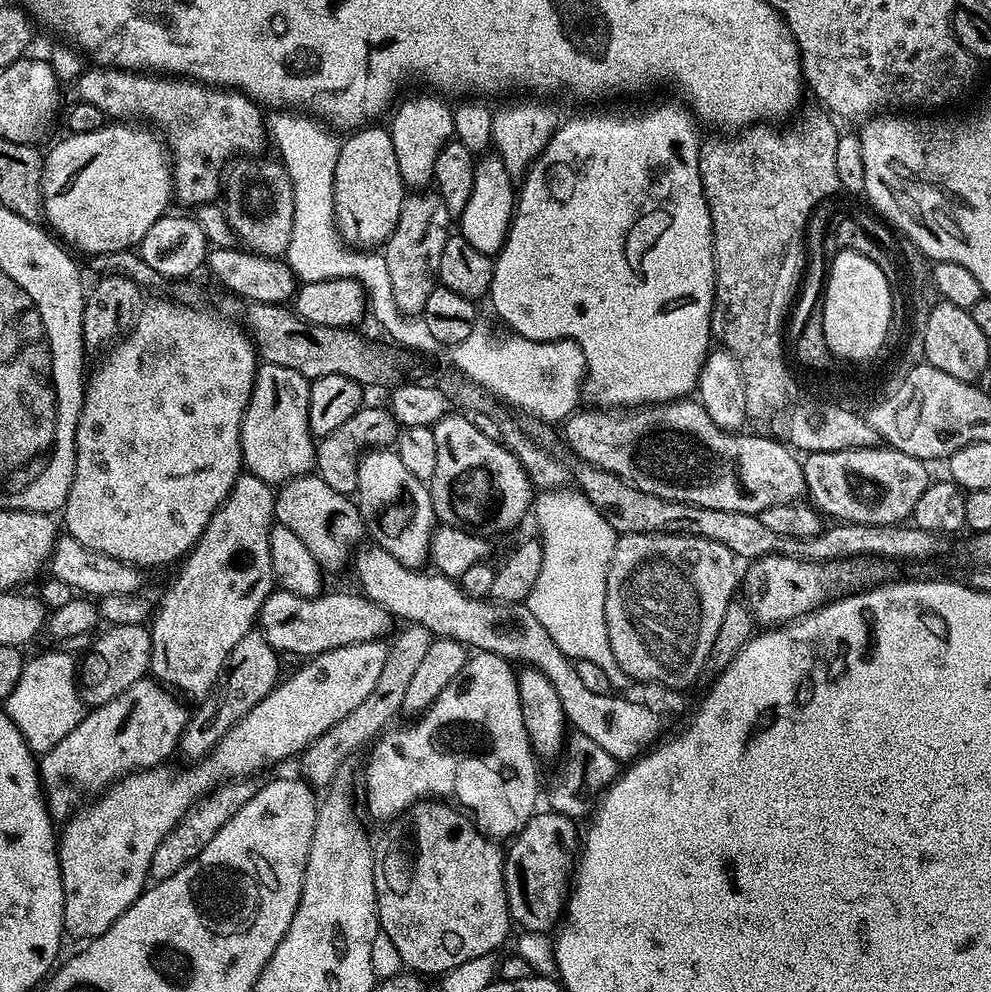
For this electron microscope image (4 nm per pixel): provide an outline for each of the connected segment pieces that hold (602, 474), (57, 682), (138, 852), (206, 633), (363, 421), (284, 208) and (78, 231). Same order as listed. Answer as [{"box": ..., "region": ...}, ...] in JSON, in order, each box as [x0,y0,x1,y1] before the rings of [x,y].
[{"box":[574,462,760,536],"region":[[[583,462],[577,463],[577,465],[577,468],[574,468],[574,484],[575,480],[577,484],[575,487],[595,508],[599,508],[601,514],[606,518],[606,522],[610,522],[610,526],[617,534],[626,532],[681,532],[687,536],[696,536],[694,524],[756,524],[760,521],[759,515],[751,516],[734,510],[710,510],[702,506],[683,504],[677,500],[663,500],[654,494],[645,494],[642,490],[638,490],[634,484],[628,484],[604,468],[595,468],[594,465]]]},{"box":[6,652,86,754],"region":[[[48,652],[37,660],[29,659],[22,670],[22,678],[18,678],[18,686],[14,686],[14,690],[8,695],[6,711],[33,754],[43,754],[58,746],[58,742],[62,742],[62,738],[66,738],[66,734],[70,734],[70,730],[74,730],[74,726],[78,726],[78,722],[86,715],[86,705],[78,687],[77,661],[72,661],[68,652]]]},{"box":[58,639,388,942],"region":[[[383,639],[367,640],[361,644],[338,646],[322,654],[305,659],[304,664],[293,676],[285,675],[262,702],[239,720],[226,735],[213,746],[212,751],[197,759],[193,768],[184,768],[175,772],[168,766],[153,766],[135,774],[129,774],[116,781],[88,809],[77,811],[63,825],[58,840],[60,853],[60,872],[64,891],[64,931],[69,937],[77,936],[80,942],[91,942],[102,935],[131,904],[144,893],[150,877],[150,858],[154,850],[178,826],[178,822],[196,804],[204,799],[219,784],[230,780],[252,778],[255,772],[276,764],[279,760],[299,757],[304,749],[317,740],[330,726],[342,722],[354,706],[358,706],[374,690],[378,674],[382,674],[385,665],[388,644]]]},{"box":[150,474,276,697],"region":[[[251,474],[240,475],[228,497],[221,502],[220,509],[210,518],[195,548],[179,565],[180,573],[165,590],[160,604],[158,600],[158,607],[150,621],[152,634],[150,672],[161,685],[185,697],[207,697],[216,686],[216,680],[224,668],[230,650],[234,650],[234,646],[238,646],[238,642],[242,642],[242,638],[246,638],[246,634],[253,631],[261,606],[274,590],[268,535],[274,527],[275,514],[276,492],[273,485]]]},{"box":[314,406,398,496],"region":[[[365,406],[355,412],[342,426],[338,426],[337,430],[317,441],[316,463],[314,465],[316,474],[331,489],[347,496],[351,495],[355,493],[357,486],[357,462],[361,454],[375,447],[391,445],[397,435],[398,425],[396,419],[392,417],[391,411],[385,407],[382,409]]]},{"box":[224,160,293,258],"region":[[[238,160],[224,178],[224,217],[231,231],[244,242],[247,251],[273,258],[281,257],[288,249],[293,228],[293,186],[283,163],[274,160]]]},{"box":[42,122,174,256],"region":[[[108,122],[105,123],[103,128],[90,130],[90,134],[78,134],[77,132],[73,132],[65,135],[65,137],[65,140],[58,141],[44,156],[42,194],[44,195],[44,220],[46,221],[47,227],[51,229],[69,249],[75,250],[77,253],[80,251],[89,252],[92,256],[104,256],[107,252],[124,252],[127,248],[135,249],[146,232],[150,230],[150,226],[153,226],[153,224],[158,222],[161,216],[169,211],[168,203],[173,203],[174,200],[174,193],[172,191],[172,166],[163,139],[161,139],[151,127],[137,126],[132,122]]]}]

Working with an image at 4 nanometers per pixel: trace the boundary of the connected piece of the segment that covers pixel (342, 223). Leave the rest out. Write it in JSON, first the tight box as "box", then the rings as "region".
{"box":[334,126,406,250],"region":[[[365,126],[357,128],[351,133],[352,136],[347,141],[341,143],[340,153],[338,154],[338,162],[334,168],[334,214],[336,215],[336,231],[340,234],[340,239],[345,244],[357,250],[376,250],[379,249],[390,238],[390,234],[394,234],[394,226],[398,226],[398,214],[402,214],[402,206],[406,195],[406,185],[402,174],[398,174],[398,158],[394,155],[394,142],[392,141],[392,133],[387,127],[372,128],[376,126]]]}

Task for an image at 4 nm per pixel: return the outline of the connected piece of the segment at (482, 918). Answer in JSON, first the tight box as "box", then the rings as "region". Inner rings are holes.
{"box":[372,802,514,974],"region":[[[416,802],[408,808],[406,815],[401,819],[401,824],[397,828],[392,828],[388,832],[388,837],[381,842],[380,848],[375,849],[374,859],[372,861],[372,873],[374,874],[374,890],[376,891],[376,915],[378,917],[378,928],[379,931],[384,932],[390,938],[390,942],[394,942],[394,946],[398,949],[398,954],[400,955],[400,963],[405,969],[411,970],[416,974],[425,974],[424,972],[438,972],[437,974],[445,974],[454,970],[456,966],[461,966],[464,962],[469,961],[472,958],[479,958],[482,955],[493,955],[496,952],[495,948],[500,948],[504,944],[504,939],[508,936],[508,931],[514,928],[514,921],[511,914],[508,912],[508,903],[506,902],[506,886],[504,885],[504,858],[505,853],[500,852],[500,848],[495,839],[489,838],[487,835],[481,833],[480,829],[473,823],[471,819],[466,818],[466,820],[459,820],[456,817],[456,812],[452,808],[447,808],[444,804],[420,804],[424,802]]]}

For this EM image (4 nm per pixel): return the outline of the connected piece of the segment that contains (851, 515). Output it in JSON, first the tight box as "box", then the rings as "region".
{"box":[803,446,930,525],"region":[[[877,446],[874,448],[847,448],[833,452],[810,452],[803,457],[804,486],[811,503],[821,513],[836,516],[837,521],[853,524],[870,524],[877,519],[881,524],[903,525],[911,517],[912,511],[918,506],[918,498],[922,498],[922,490],[930,482],[929,465],[910,454],[902,454],[896,448]]]}

